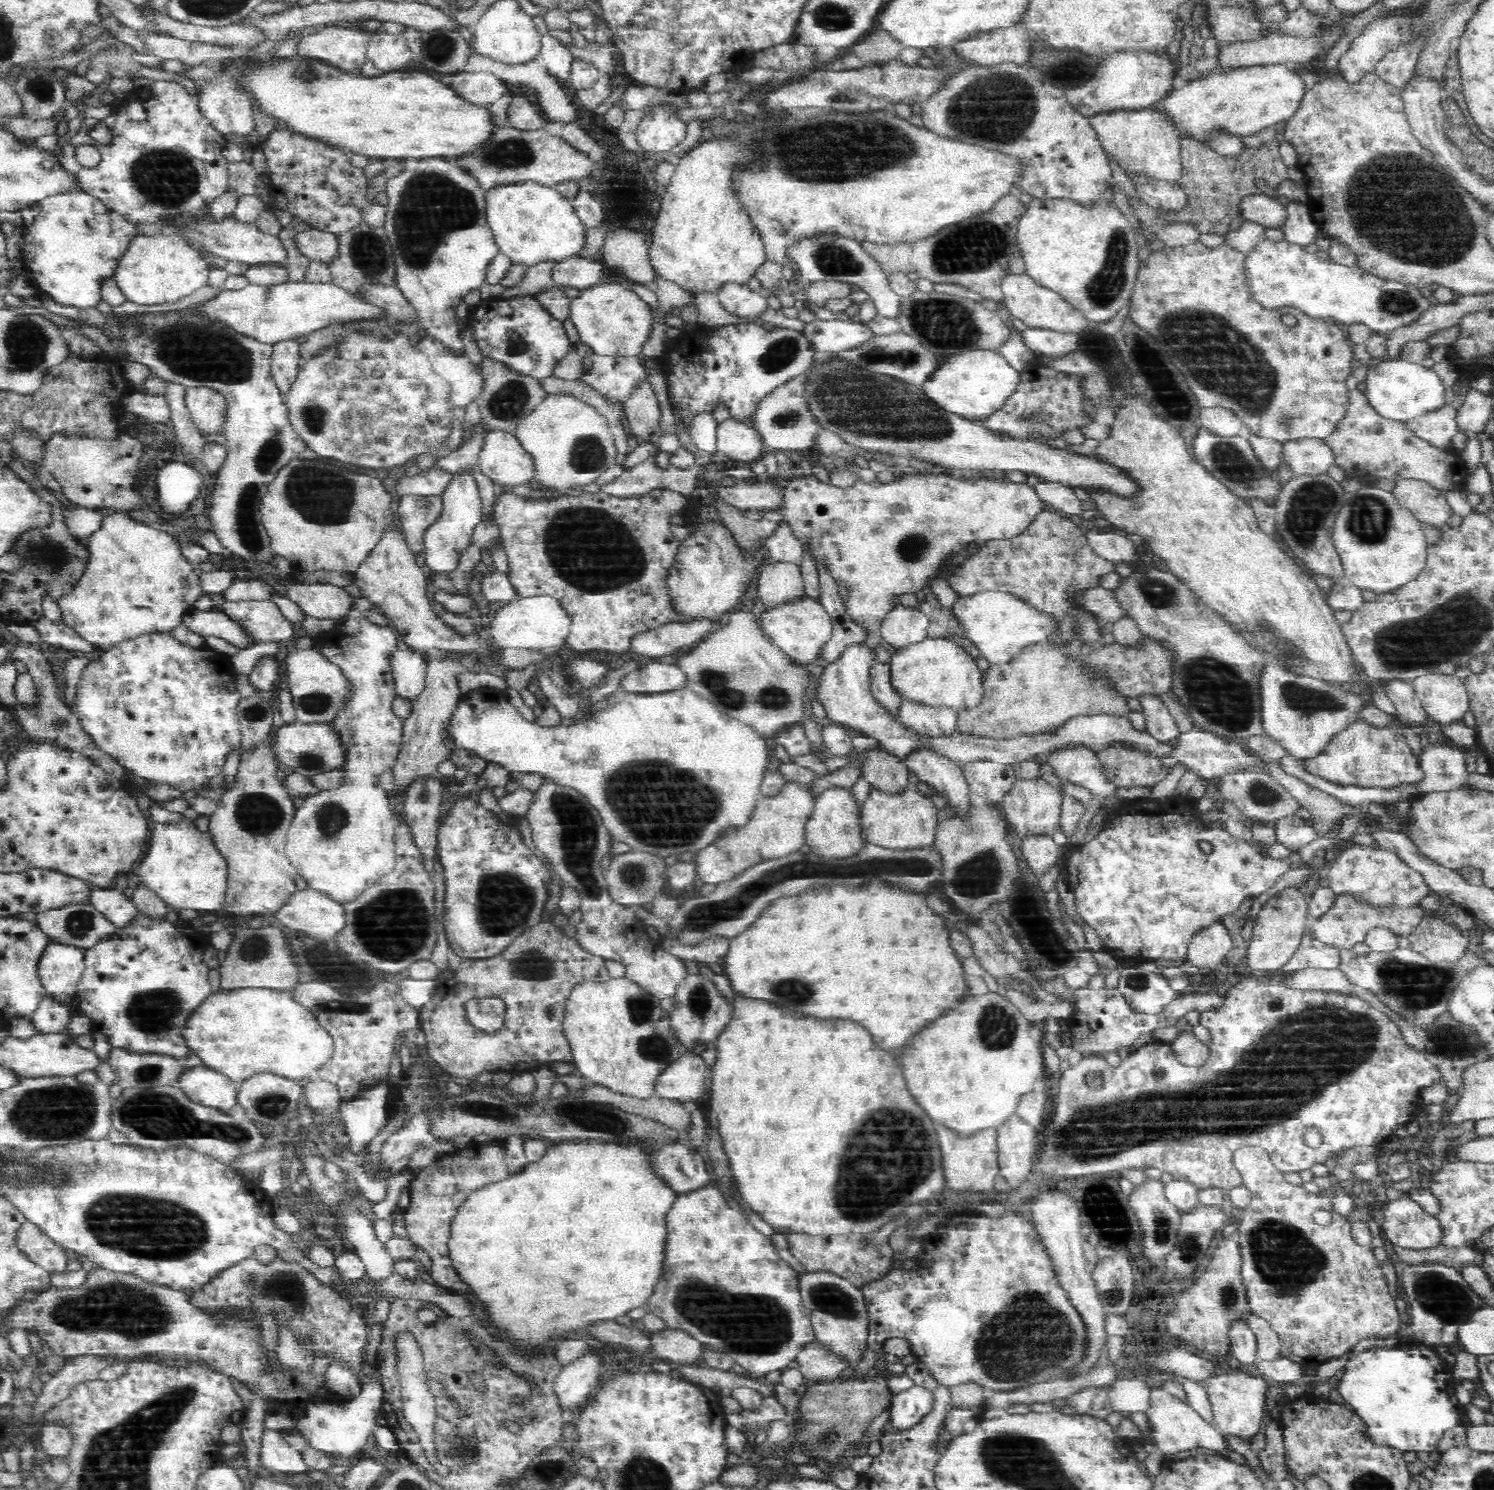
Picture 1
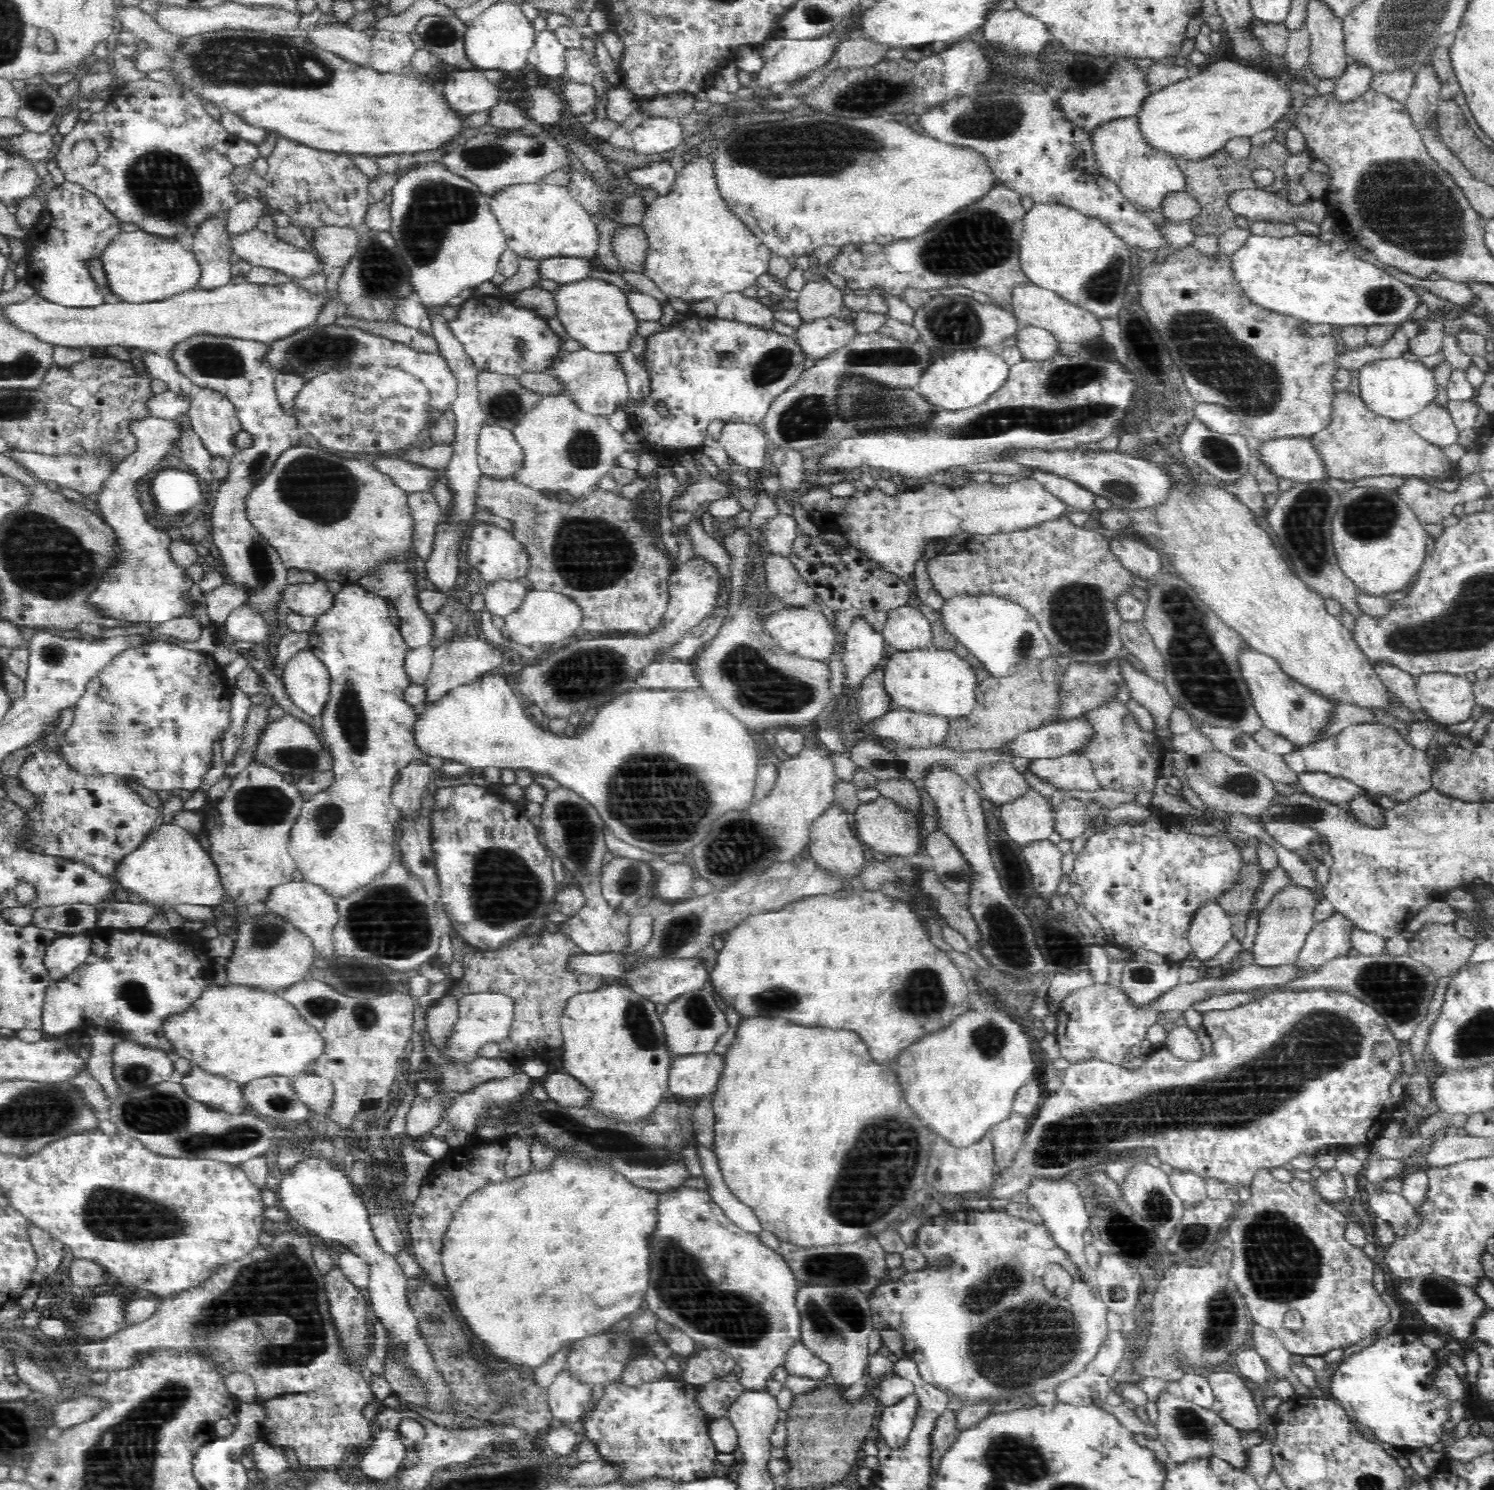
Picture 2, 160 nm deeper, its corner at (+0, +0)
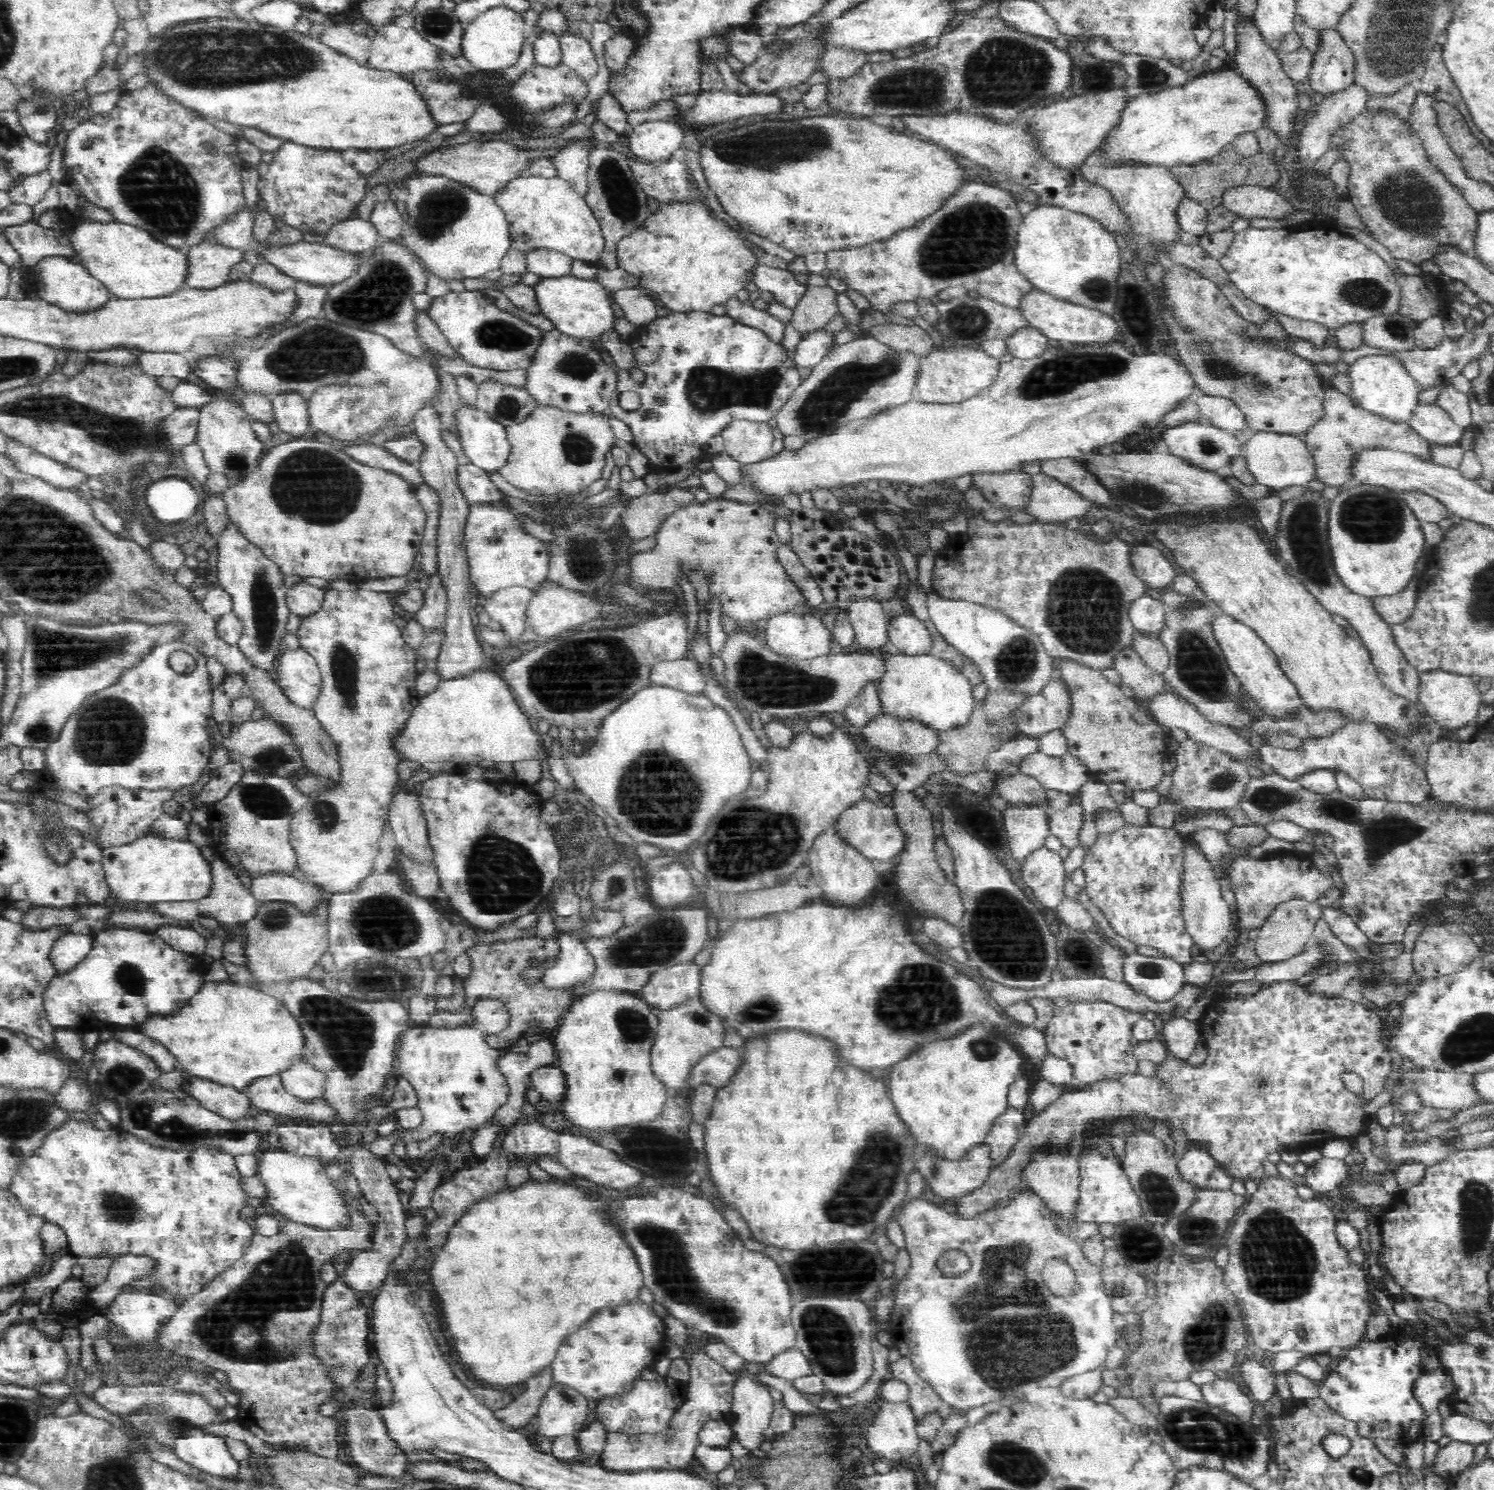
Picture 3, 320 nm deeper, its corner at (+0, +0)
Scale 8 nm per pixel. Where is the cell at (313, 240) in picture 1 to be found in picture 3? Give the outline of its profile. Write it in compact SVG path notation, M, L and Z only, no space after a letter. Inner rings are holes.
M357 217L332 225L322 243L344 253L362 255L372 250L379 238L378 231L370 221Z

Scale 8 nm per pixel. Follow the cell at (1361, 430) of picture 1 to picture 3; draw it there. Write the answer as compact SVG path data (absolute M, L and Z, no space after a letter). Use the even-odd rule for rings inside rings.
M1334 387L1326 390L1324 418L1314 428L1310 428L1310 431L1307 431L1305 435L1305 443L1308 445L1315 460L1317 479L1333 487L1346 487L1346 482L1355 483L1353 468L1359 456L1366 451L1402 452L1404 454L1414 455L1426 463L1433 462L1432 447L1434 444L1422 438L1407 422L1394 421L1374 415L1361 406L1356 406L1351 397L1338 392Z

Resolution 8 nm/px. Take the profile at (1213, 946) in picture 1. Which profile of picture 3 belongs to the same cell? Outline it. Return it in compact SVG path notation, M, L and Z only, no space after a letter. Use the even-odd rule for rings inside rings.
M1193 842L1188 846L1188 860L1186 860L1186 878L1184 878L1184 915L1185 931L1192 937L1194 944L1201 951L1212 950L1222 944L1231 931L1232 917L1230 908L1223 900L1221 886L1216 881L1215 873L1211 870L1211 862Z

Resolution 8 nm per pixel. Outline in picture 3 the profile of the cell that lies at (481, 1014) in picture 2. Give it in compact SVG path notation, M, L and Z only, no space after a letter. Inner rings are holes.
M480 996L472 1004L470 1012L472 1022L447 1029L430 1029L426 1025L414 1025L406 1031L397 1050L397 1060L394 1065L393 1075L399 1074L406 1078L417 1092L418 1108L424 1115L424 1122L417 1129L398 1128L388 1138L381 1138L368 1144L368 1148L380 1157L388 1156L396 1144L420 1144L434 1134L442 1134L442 1138L452 1141L457 1140L466 1133L486 1126L497 1110L507 1102L509 1086L504 1075L494 1067L494 1060L507 1051L493 1052L486 1043L484 1036L496 1036L503 1033L510 1026L510 1011L508 1005L493 996Z

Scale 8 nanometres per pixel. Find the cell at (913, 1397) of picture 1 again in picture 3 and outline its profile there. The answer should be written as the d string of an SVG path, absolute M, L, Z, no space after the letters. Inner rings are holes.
M882 1400L879 1402L879 1406L880 1409L866 1432L870 1450L876 1453L879 1458L885 1458L888 1461L908 1459L916 1455L921 1439L917 1435L916 1419L909 1403Z

